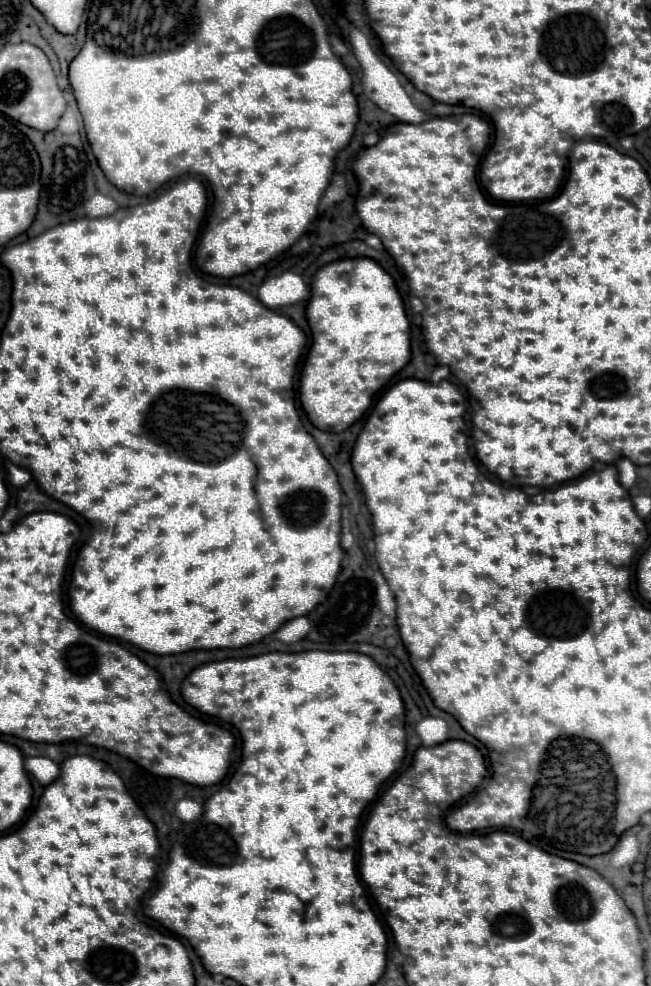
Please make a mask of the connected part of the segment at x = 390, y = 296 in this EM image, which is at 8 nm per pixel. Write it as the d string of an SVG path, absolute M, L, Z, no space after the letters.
M369 258L323 266L313 278L311 294L305 314L313 344L301 370L299 400L313 426L343 432L365 414L373 394L409 362L409 322L393 278Z

